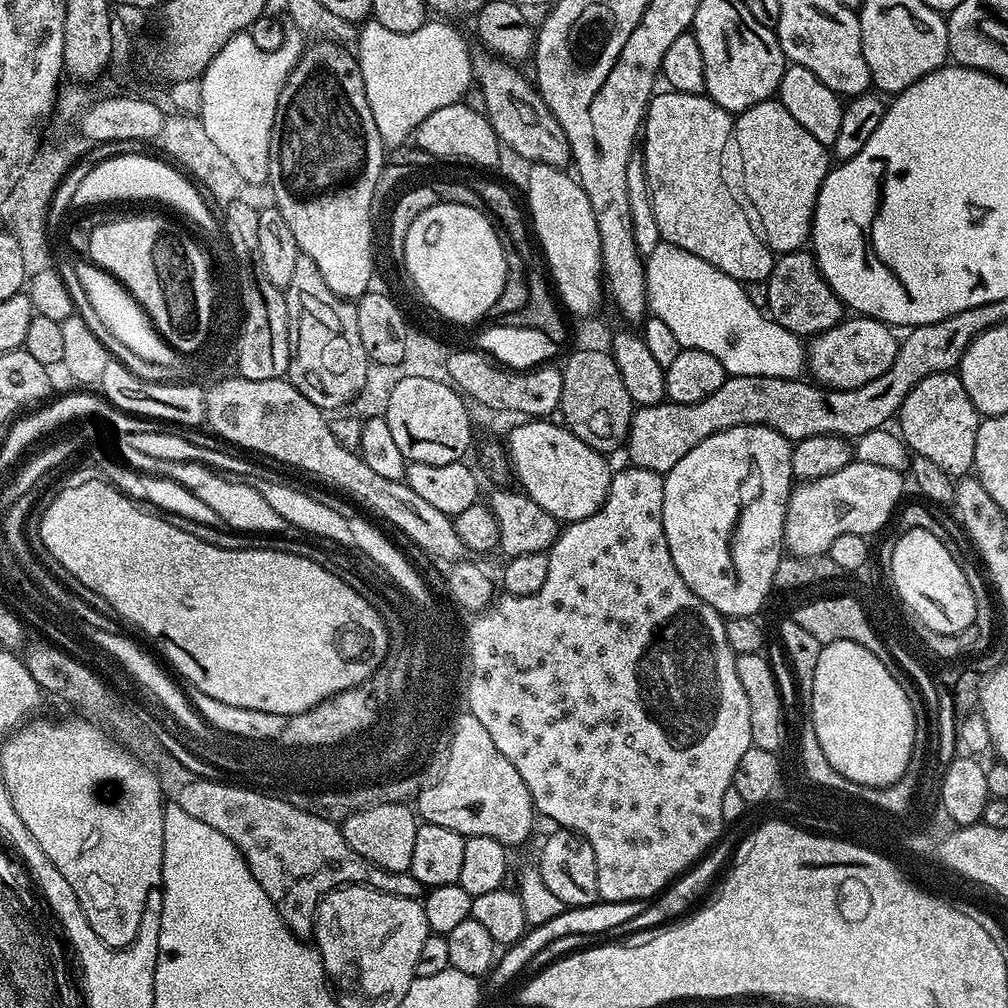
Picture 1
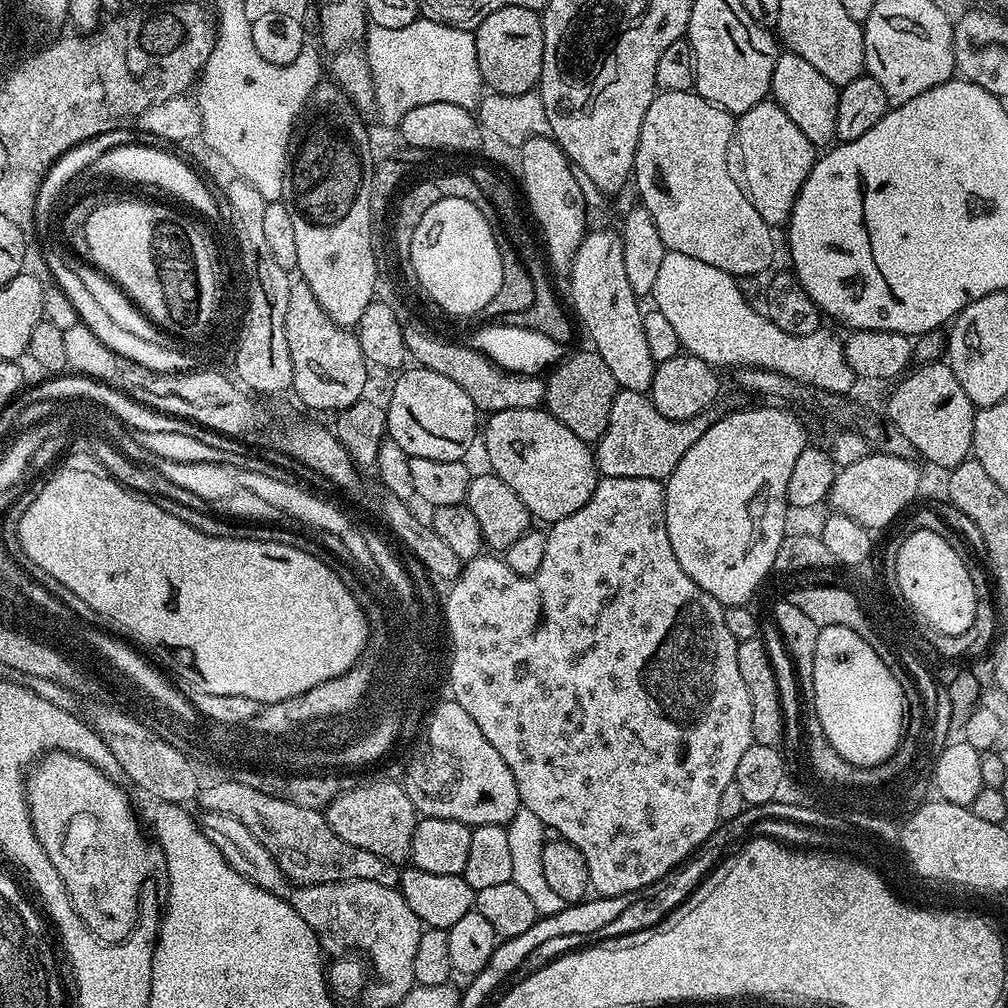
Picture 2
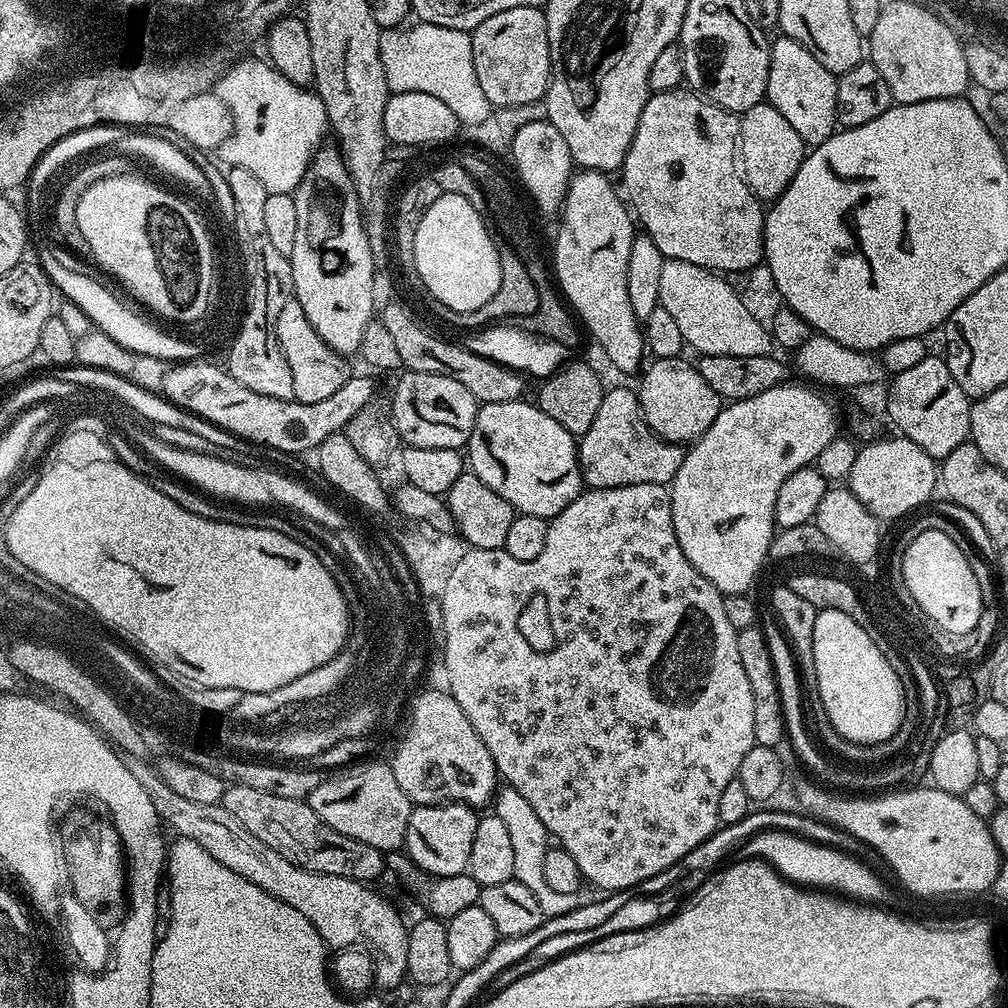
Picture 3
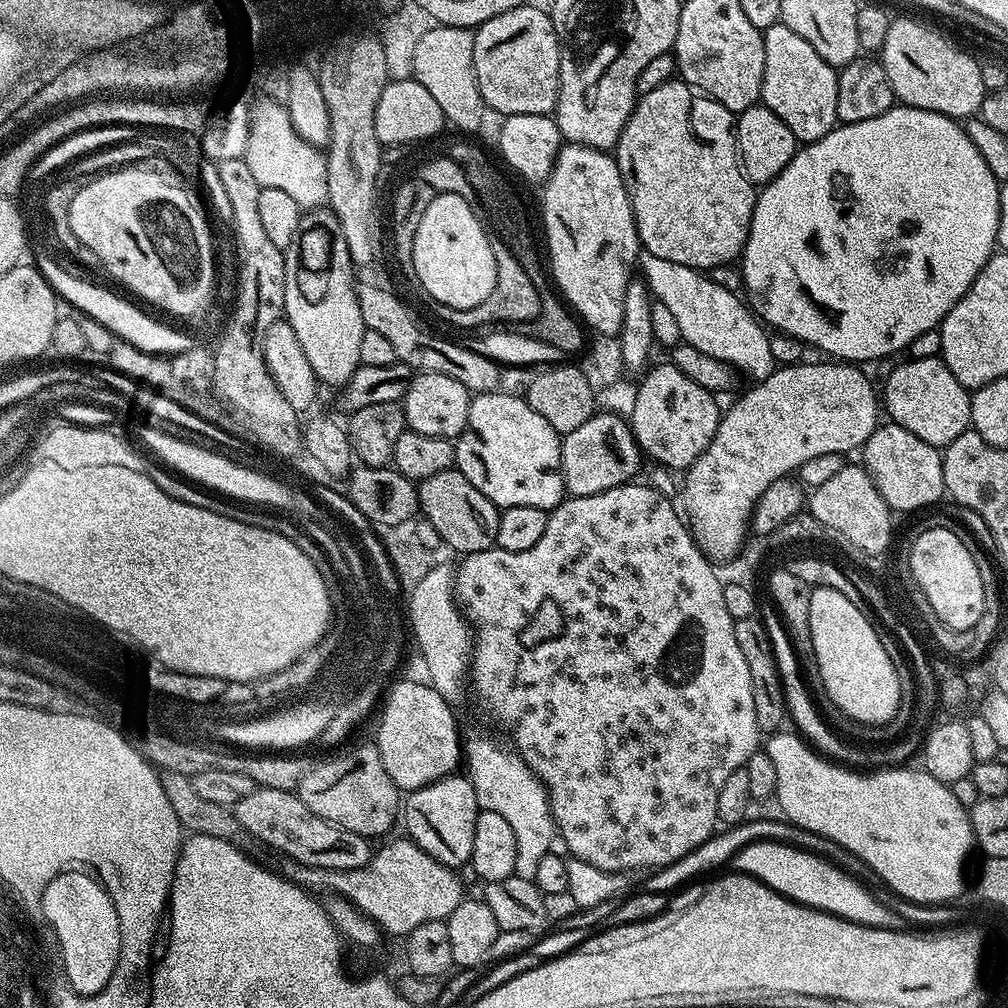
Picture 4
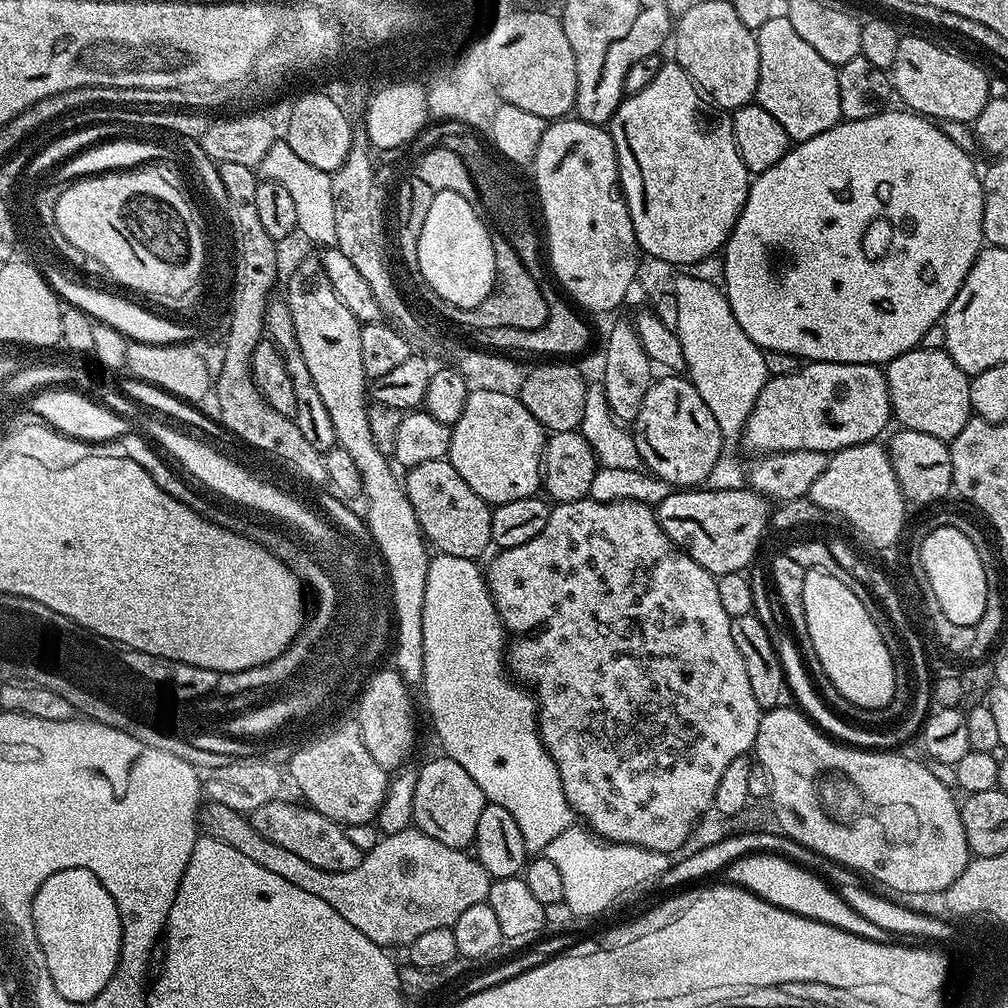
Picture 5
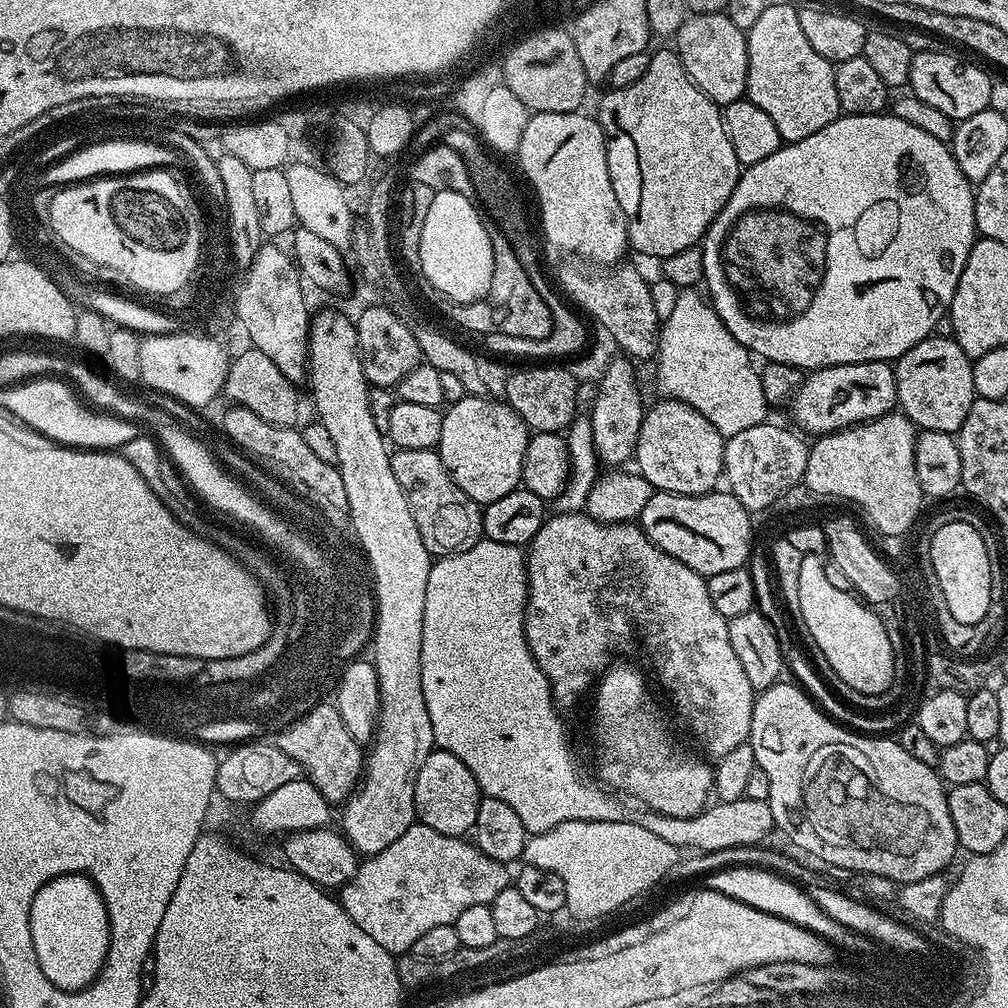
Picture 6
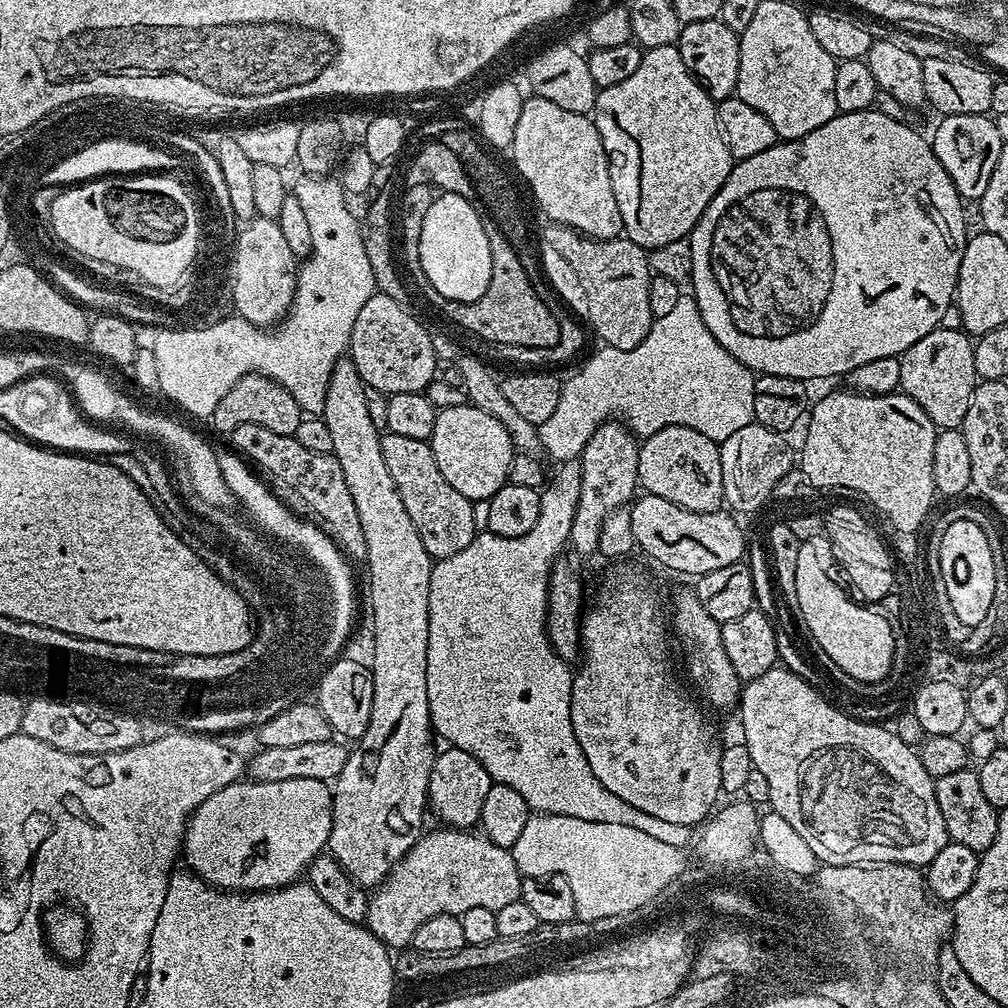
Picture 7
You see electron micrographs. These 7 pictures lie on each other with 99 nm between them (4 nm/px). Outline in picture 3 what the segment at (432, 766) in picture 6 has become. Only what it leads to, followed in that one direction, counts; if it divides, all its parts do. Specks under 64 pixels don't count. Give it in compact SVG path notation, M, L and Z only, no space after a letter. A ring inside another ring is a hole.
M421 804L413 807L406 826L403 851L429 877L462 875L468 870L474 830L478 830L479 821L477 809L469 804Z

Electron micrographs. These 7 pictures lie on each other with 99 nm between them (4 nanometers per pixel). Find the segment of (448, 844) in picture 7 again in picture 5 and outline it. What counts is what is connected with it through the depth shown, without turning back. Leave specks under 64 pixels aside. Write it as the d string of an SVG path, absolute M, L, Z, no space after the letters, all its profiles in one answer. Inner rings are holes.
M214 800L201 803L198 824L203 835L234 846L234 850L246 854L246 858L258 862L258 866L266 866L266 870L286 878L286 882L322 898L322 902L334 906L354 930L362 930L370 942L388 950L395 944L406 946L429 930L451 928L469 906L487 901L493 882L480 861L465 849L445 846L415 826L381 835L381 840L361 855L354 870L331 872L318 870L318 866L310 866L310 862L298 858L291 850L262 838L245 813Z

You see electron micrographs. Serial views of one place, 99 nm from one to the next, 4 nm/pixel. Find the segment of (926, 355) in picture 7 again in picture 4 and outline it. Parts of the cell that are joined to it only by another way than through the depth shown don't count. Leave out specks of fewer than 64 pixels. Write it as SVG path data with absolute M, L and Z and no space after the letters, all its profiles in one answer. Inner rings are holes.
M940 356L930 358L918 358L917 360L905 359L905 364L900 364L888 376L884 388L882 384L882 408L885 413L890 415L891 423L902 426L910 430L917 438L922 438L922 442L930 442L930 446L944 449L947 444L954 442L958 434L969 431L972 422L972 397L969 389L963 388L950 374L950 370L944 365Z

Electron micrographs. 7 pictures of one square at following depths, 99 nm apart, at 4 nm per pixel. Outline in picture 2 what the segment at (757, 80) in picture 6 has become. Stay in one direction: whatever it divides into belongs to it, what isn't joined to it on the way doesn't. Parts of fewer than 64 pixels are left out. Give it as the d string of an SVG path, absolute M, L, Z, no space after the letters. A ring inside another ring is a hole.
M784 50L777 55L776 65L774 66L774 78L772 79L771 99L776 101L782 110L786 110L786 115L790 117L790 122L810 138L810 142L817 146L828 146L836 140L836 123L838 122L838 88L837 85L830 83L806 58L798 58L798 54Z

